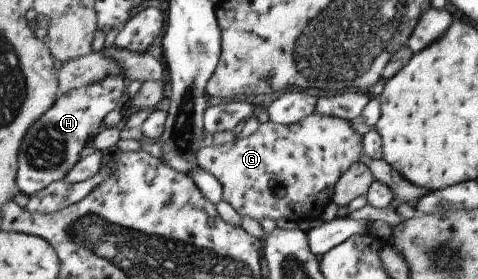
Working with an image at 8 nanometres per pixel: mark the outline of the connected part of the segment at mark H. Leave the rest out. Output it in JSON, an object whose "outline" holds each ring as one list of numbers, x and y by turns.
{"outline":[[109,75,99,83,81,87,61,95,60,99,25,135,21,143,17,183,23,194,33,195,57,180,65,180,67,174,79,163,79,155,91,137,97,137,107,113,119,109,119,101,125,95,125,76]]}

